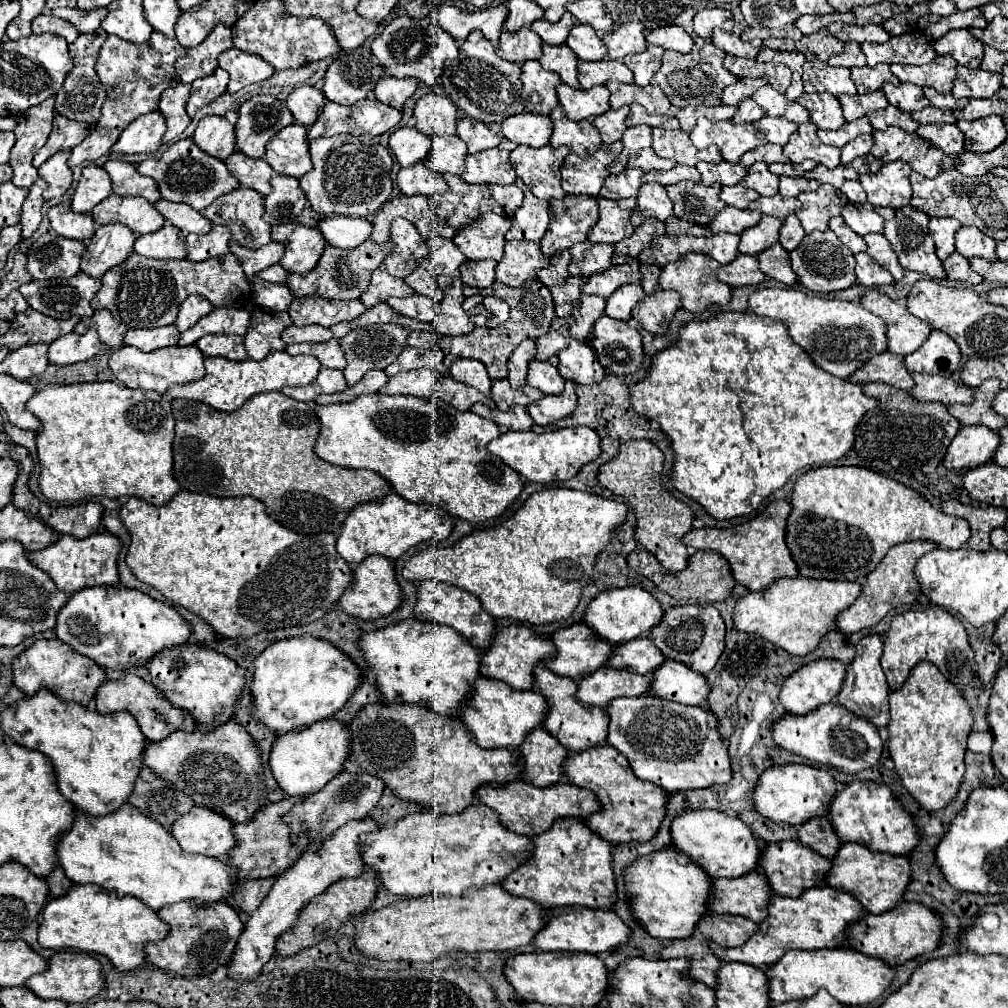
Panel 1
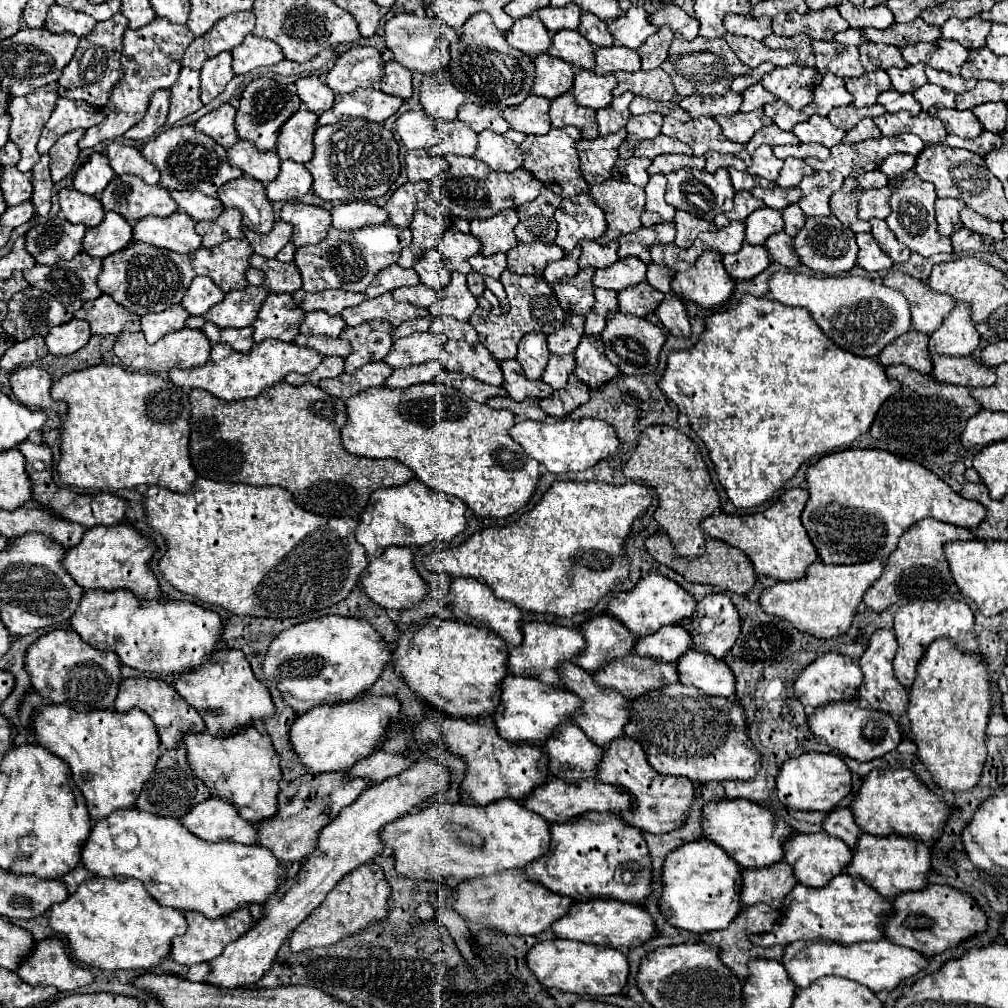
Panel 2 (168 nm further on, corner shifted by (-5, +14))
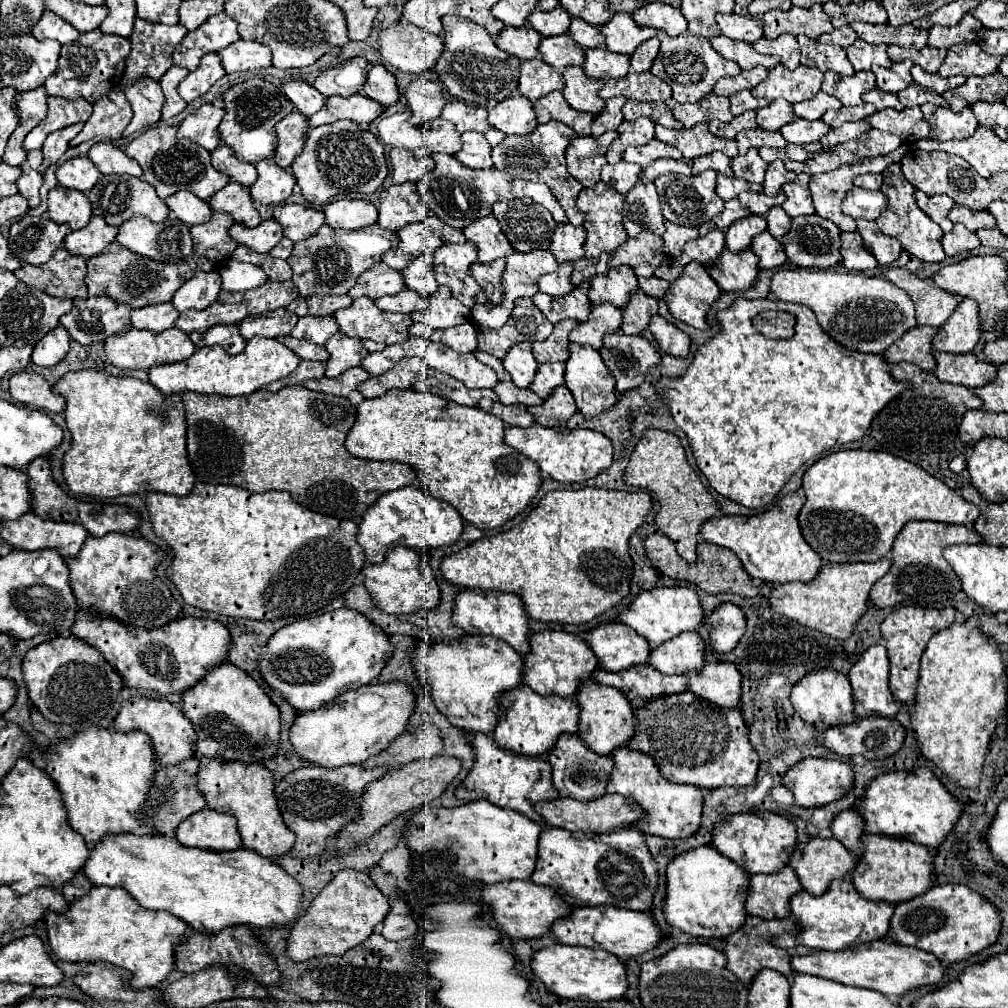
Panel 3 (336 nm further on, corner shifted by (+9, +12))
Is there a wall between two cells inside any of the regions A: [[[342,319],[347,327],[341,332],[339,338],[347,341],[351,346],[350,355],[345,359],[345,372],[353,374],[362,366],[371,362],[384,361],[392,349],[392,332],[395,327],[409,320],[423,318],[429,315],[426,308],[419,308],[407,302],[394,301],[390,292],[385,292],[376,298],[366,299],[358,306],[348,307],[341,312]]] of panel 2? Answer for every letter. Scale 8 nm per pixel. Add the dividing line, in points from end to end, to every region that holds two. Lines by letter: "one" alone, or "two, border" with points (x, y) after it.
A: two, border (395, 326), (384, 319), (374, 318), (347, 327)

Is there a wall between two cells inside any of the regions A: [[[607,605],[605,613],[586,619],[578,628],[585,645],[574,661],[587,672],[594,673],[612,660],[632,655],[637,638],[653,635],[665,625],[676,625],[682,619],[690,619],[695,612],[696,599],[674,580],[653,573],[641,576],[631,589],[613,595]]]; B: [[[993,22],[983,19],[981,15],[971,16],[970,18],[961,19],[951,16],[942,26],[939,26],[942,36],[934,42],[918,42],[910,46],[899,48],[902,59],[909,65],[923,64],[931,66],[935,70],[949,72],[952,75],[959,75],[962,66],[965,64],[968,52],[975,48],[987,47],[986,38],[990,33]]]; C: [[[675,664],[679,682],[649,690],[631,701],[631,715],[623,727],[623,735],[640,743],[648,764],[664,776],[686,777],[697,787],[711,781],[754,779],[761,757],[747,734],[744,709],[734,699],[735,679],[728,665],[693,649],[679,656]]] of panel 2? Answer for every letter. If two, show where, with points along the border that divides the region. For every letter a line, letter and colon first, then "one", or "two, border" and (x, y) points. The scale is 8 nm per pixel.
A: two, border (606, 612), (627, 627), (637, 637)
B: two, border (941, 37), (955, 39), (969, 50)
C: two, border (679, 682), (692, 685), (698, 690), (709, 694), (733, 697)

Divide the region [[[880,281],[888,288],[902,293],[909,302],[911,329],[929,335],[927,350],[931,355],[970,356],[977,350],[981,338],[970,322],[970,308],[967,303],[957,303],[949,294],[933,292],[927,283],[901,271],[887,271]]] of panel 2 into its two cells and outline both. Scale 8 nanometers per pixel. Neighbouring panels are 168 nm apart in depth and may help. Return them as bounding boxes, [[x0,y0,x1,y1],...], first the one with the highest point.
[[880,271,957,335],[928,302,981,356]]

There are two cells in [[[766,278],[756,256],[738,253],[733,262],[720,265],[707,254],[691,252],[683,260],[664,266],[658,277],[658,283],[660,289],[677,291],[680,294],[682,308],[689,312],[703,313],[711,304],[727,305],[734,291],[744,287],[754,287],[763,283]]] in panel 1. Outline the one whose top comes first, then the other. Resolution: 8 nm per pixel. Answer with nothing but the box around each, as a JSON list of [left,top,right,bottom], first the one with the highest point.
[[658,252,734,313],[717,253,767,291]]

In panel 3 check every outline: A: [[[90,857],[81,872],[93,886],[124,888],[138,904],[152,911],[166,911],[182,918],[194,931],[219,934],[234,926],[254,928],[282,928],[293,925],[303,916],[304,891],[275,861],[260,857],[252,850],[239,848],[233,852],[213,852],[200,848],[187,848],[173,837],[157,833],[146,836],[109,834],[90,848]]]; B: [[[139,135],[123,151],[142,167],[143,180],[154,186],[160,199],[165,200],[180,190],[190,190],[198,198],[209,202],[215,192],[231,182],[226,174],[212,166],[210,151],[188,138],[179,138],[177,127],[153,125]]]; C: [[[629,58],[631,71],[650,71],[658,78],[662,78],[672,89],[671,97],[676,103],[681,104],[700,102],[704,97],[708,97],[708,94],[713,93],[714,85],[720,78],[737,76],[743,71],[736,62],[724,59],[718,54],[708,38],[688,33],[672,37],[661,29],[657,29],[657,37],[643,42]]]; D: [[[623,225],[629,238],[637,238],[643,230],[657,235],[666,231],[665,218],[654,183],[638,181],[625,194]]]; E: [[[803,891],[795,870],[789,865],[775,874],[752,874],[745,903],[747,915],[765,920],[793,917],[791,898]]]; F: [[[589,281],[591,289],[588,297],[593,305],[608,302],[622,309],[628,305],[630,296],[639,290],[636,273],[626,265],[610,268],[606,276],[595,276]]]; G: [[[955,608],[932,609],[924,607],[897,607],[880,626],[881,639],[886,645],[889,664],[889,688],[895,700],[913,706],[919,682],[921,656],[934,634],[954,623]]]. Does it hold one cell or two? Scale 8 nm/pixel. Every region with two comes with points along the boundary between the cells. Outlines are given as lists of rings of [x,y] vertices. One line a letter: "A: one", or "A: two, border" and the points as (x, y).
A: one
B: one
C: two, border (657, 36), (659, 47), (649, 67), (650, 70)
D: one
E: one
F: one
G: one

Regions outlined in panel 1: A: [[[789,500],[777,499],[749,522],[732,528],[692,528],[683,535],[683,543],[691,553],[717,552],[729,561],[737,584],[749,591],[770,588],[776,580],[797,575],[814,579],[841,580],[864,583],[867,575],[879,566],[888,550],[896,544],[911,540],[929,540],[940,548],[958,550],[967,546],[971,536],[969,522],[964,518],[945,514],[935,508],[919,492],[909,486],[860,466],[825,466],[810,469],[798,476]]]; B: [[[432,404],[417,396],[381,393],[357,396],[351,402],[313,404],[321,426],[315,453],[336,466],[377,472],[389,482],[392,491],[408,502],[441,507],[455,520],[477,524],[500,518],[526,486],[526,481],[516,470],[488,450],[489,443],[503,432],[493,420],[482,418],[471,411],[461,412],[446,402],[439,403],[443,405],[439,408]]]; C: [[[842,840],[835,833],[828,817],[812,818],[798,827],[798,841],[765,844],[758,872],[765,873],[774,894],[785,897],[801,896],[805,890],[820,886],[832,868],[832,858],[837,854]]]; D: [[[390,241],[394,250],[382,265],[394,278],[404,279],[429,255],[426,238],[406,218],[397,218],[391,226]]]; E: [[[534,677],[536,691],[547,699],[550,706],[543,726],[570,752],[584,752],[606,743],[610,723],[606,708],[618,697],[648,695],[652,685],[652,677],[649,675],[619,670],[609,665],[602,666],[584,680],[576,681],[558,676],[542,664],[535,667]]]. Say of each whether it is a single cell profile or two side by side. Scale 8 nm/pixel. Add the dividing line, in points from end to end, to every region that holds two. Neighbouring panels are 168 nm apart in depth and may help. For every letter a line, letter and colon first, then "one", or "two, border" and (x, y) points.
A: two, border (789, 500), (791, 508), (786, 520), (785, 541), (799, 574)
B: one
C: two, border (798, 841), (815, 850), (831, 859)
D: one
E: two, border (578, 681), (576, 697), (586, 705), (599, 705), (605, 709)

